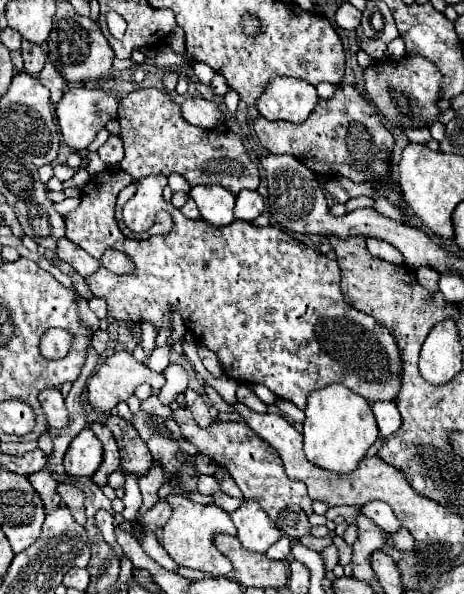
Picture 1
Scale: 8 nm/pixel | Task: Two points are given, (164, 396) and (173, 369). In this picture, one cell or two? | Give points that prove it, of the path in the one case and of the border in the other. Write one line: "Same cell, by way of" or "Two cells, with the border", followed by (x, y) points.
Same cell, by way of (165, 395)

